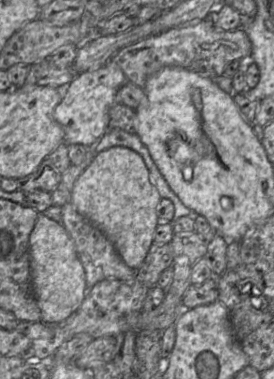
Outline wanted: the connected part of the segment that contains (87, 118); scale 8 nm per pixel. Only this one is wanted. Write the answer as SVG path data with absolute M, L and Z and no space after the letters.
M109 60L100 68L77 75L69 84L68 91L54 110L54 117L64 129L67 145L90 146L99 141L109 128L109 112L116 103L116 95L121 86L129 81L118 64Z

